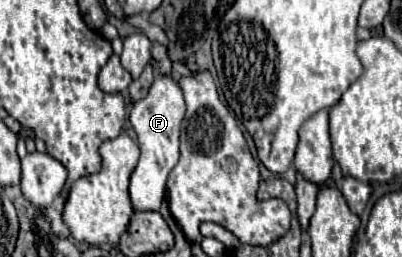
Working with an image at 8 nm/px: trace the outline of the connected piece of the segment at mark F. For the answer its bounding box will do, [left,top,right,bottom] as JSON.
[129,77,185,211]

